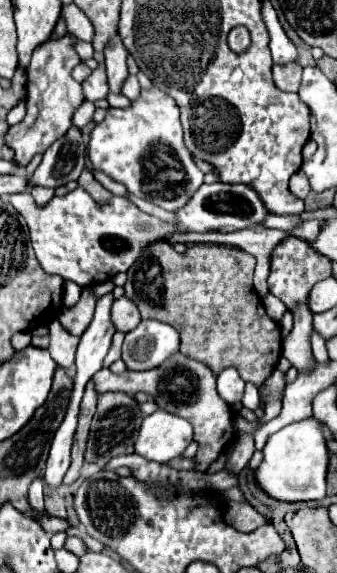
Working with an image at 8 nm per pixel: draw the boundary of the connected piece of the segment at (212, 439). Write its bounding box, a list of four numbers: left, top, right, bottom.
[92,352,236,472]

